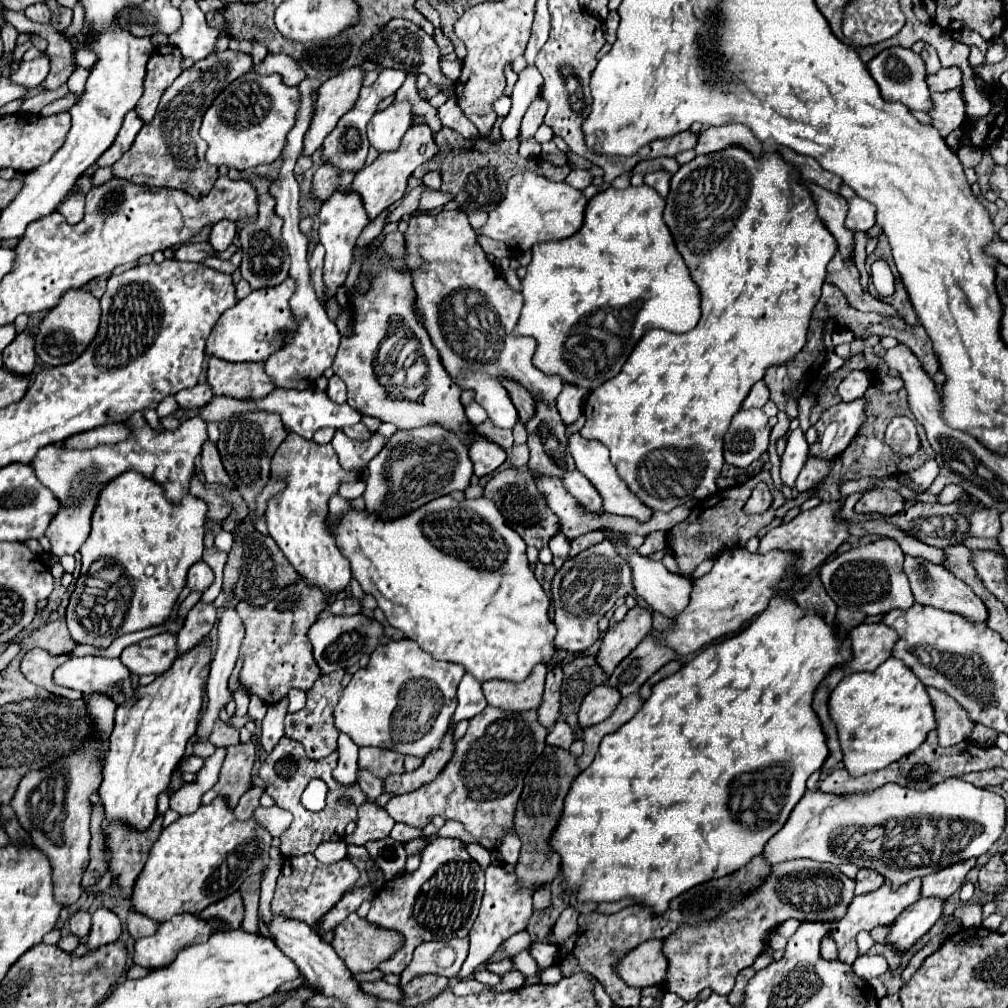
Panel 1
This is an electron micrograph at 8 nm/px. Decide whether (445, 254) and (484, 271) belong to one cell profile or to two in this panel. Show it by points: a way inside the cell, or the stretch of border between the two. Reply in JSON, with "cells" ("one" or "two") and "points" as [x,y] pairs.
{"cells":"one","points":[[469,264]]}

